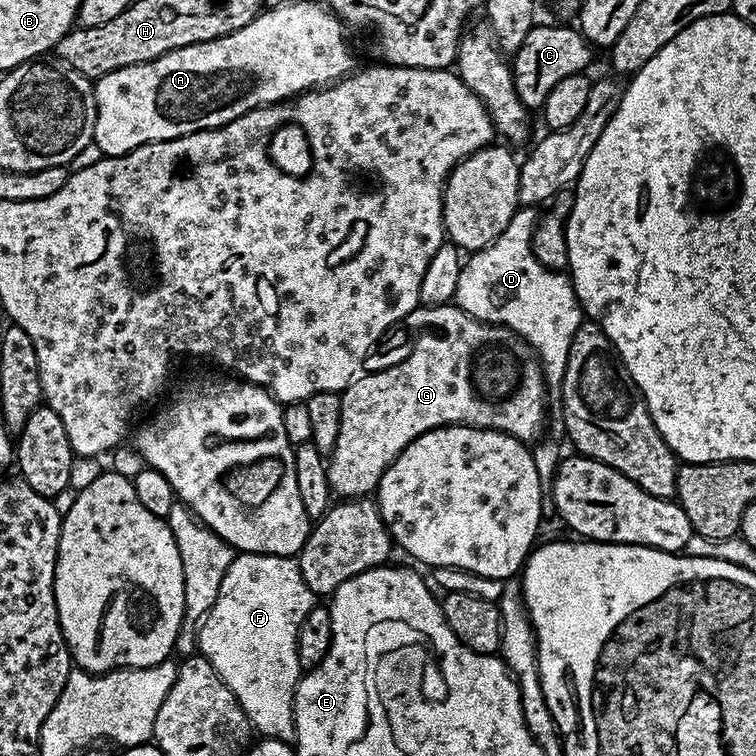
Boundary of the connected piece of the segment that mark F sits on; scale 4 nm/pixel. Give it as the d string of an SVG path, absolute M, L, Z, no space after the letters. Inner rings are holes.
M256 552L238 554L222 578L218 598L200 624L198 652L212 663L216 673L226 682L234 698L242 706L246 718L261 737L269 740L295 741L294 694L302 669L298 662L298 630L302 618L317 607L318 597L302 578L299 559L290 556L260 556Z

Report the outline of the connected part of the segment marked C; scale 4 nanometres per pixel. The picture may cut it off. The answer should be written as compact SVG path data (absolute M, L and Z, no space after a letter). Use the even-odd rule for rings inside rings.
M537 23L535 28L526 34L522 46L511 57L512 77L518 90L518 98L529 110L543 109L546 94L562 82L562 78L570 78L570 74L581 74L584 67L592 60L593 45L575 27L563 28L560 24Z

